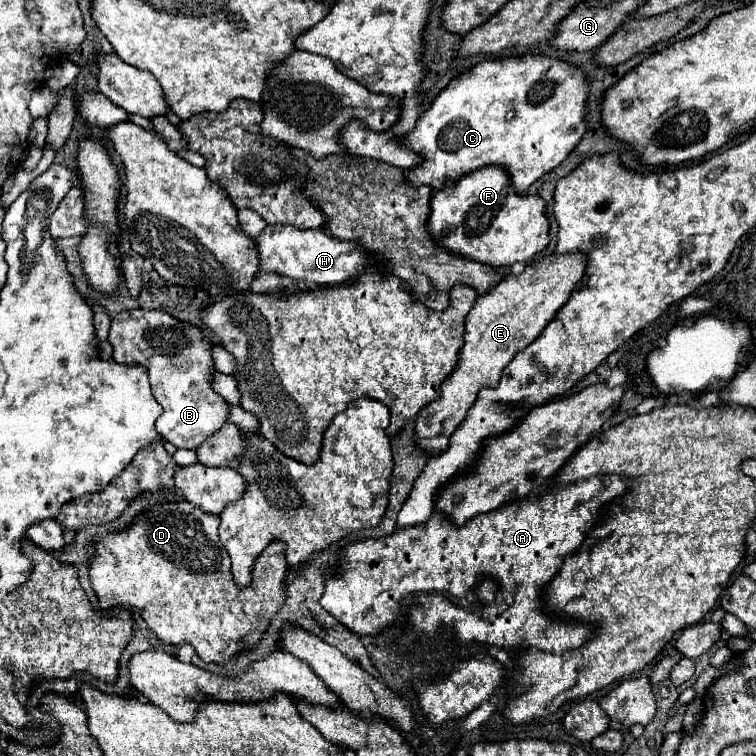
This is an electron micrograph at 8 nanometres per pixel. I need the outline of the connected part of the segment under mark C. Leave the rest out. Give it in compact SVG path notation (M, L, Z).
M545 54L483 60L477 66L465 70L459 78L451 80L449 86L421 114L415 130L405 136L403 144L423 154L423 162L413 170L405 170L405 178L413 186L431 186L441 190L449 180L457 182L467 172L497 164L511 174L513 188L523 194L535 180L557 168L581 142L583 134L587 132L585 116L589 90L589 78L579 66Z

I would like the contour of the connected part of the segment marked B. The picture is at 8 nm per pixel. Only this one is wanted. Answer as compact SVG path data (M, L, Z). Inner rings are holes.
M131 310L121 312L109 330L109 344L113 346L113 360L117 364L139 364L149 370L149 380L153 388L155 400L163 406L163 414L157 418L155 428L157 432L177 448L197 448L203 444L213 432L221 430L221 426L229 420L229 406L227 402L213 390L213 376L215 376L215 362L213 362L213 346L215 342L203 334L201 328L181 322L163 310Z

